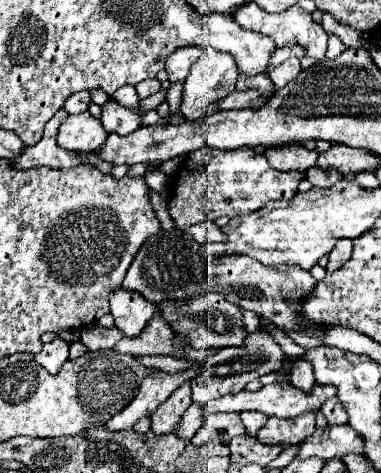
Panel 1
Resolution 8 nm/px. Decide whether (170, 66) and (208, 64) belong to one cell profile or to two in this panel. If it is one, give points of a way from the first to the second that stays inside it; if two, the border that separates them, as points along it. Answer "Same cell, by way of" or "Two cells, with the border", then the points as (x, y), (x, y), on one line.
Two cells, with the border (184, 82), (187, 80), (187, 77), (191, 72), (192, 66), (196, 64), (196, 62), (201, 58), (202, 52)

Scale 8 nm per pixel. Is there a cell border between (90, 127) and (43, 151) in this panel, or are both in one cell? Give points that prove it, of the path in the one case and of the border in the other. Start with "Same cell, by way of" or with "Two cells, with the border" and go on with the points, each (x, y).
Two cells, with the border (68, 114), (68, 117), (65, 119), (64, 124), (60, 126), (60, 133), (57, 137), (58, 144), (67, 151), (83, 153)

